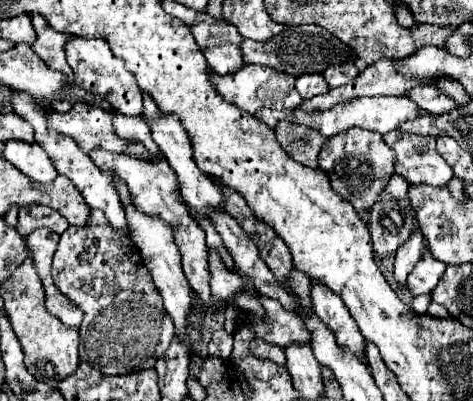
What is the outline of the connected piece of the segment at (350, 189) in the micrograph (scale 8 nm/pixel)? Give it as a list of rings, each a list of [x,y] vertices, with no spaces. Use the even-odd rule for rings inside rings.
[[[350,128],[338,136],[330,136],[320,150],[318,166],[328,174],[332,188],[352,202],[356,212],[372,208],[382,194],[388,178],[394,174],[394,152],[382,140],[382,134],[364,128]]]

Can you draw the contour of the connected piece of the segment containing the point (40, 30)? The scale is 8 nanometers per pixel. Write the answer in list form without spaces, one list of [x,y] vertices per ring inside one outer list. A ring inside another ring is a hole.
[[[38,12],[30,14],[32,16],[32,24],[34,30],[38,34],[36,42],[32,44],[32,50],[54,70],[60,70],[62,74],[68,76],[68,80],[74,80],[72,68],[66,62],[64,56],[64,44],[68,40],[68,34],[62,32],[54,32],[54,28],[50,28],[50,24],[46,24],[44,16],[38,16]]]

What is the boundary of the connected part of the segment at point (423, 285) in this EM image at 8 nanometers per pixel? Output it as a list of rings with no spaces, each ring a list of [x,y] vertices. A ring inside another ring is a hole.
[[[426,250],[424,256],[422,256],[422,260],[420,260],[420,262],[416,264],[416,268],[408,274],[408,280],[406,280],[408,292],[410,292],[412,296],[430,294],[430,292],[436,288],[436,284],[438,284],[440,276],[444,274],[444,270],[446,270],[446,264],[440,262],[440,260],[436,260],[436,258],[432,258],[430,252]]]

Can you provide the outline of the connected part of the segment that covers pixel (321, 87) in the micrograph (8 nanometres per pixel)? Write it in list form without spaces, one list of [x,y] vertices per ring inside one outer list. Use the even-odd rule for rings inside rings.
[[[318,74],[318,76],[298,76],[296,78],[296,90],[300,92],[300,96],[306,100],[306,98],[314,98],[318,94],[326,94],[330,90],[330,86],[326,84],[324,76]]]

